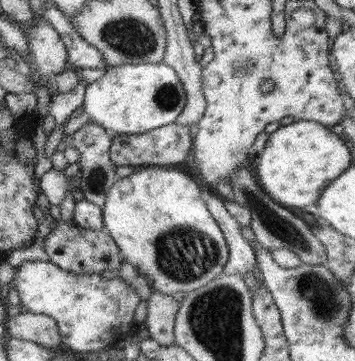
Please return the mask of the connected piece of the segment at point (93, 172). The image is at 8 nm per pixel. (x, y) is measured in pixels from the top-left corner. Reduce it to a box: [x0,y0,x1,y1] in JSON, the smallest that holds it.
[69,121,119,210]

